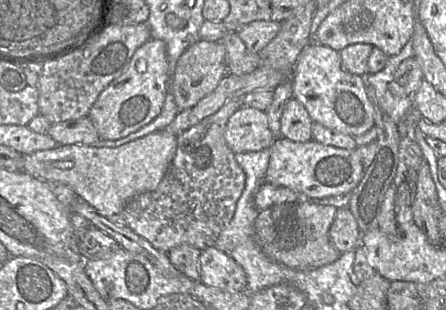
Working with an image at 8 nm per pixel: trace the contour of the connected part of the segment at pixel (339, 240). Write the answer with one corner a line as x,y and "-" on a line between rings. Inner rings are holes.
347,208
337,210
337,214
329,229
331,243
341,252
354,251
360,246
362,232
357,222

